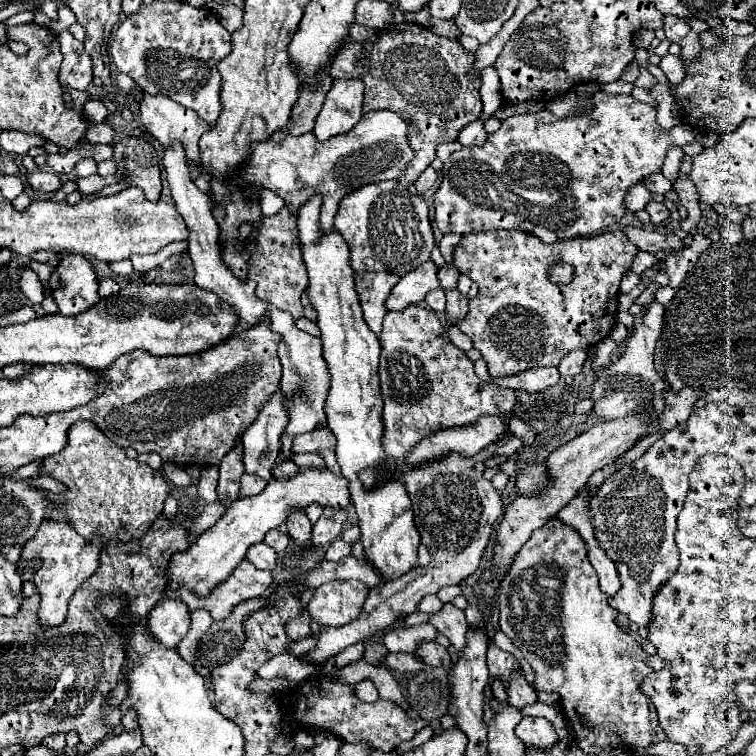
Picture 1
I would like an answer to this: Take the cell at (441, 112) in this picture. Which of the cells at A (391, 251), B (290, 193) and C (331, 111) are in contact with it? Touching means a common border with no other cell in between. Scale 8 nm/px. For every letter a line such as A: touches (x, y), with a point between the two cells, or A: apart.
A: touches (401, 184)
B: touches (406, 134)
C: touches (363, 84)

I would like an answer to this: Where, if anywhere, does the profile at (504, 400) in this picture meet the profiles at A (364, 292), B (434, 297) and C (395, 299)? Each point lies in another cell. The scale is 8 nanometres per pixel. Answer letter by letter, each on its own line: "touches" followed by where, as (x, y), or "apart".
A: touches (382, 324)
B: touches (430, 308)
C: touches (404, 308)

